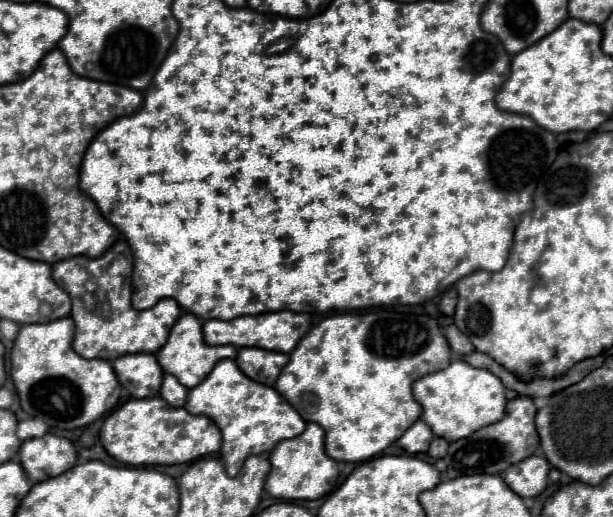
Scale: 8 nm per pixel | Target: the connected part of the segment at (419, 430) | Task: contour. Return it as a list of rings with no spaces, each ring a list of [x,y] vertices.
[[[417,420],[399,440],[397,444],[407,450],[409,454],[419,454],[419,452],[427,452],[429,444],[433,440],[433,432],[429,430],[429,426],[423,420]]]

